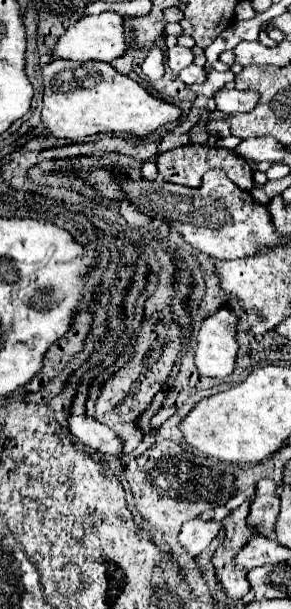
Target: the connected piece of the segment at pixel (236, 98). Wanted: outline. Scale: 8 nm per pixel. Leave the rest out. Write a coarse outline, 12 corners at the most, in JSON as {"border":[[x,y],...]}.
{"border":[[222,87],[218,111],[250,113],[258,105],[258,91]]}

